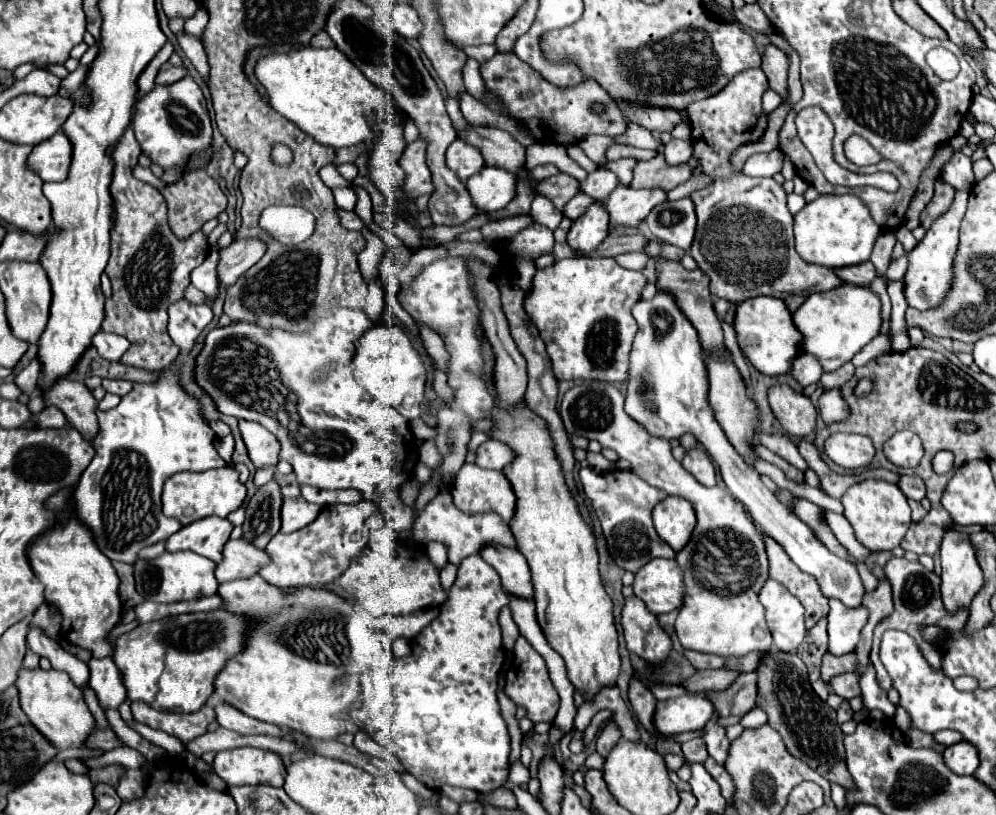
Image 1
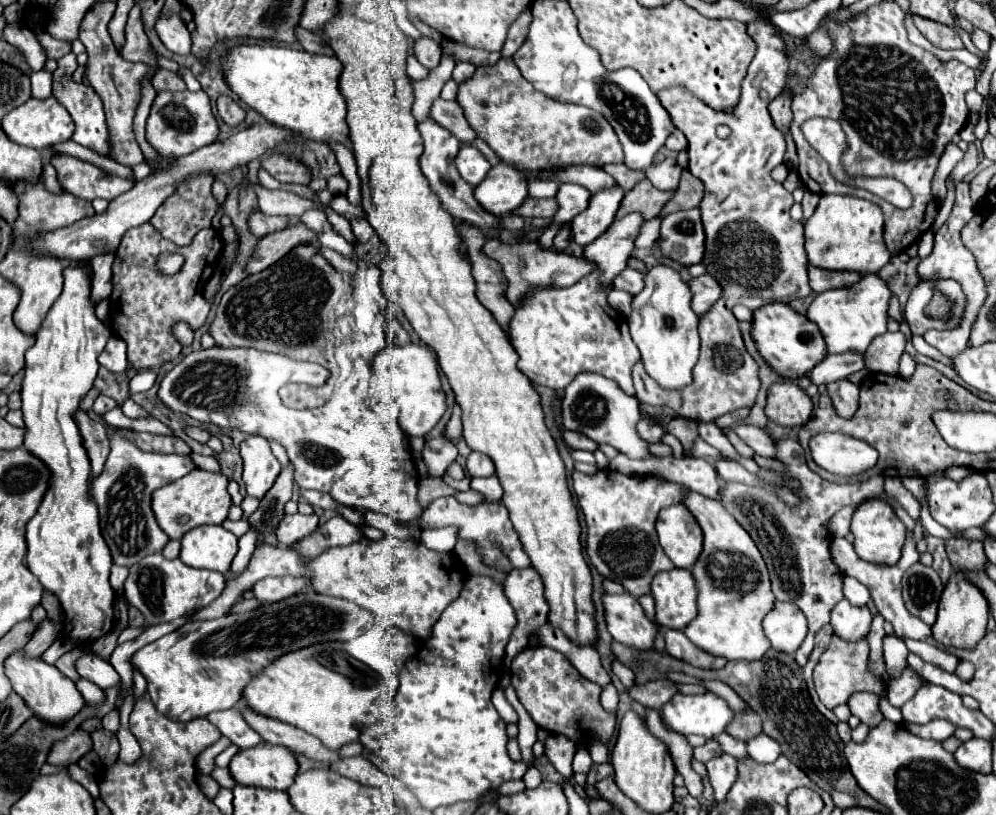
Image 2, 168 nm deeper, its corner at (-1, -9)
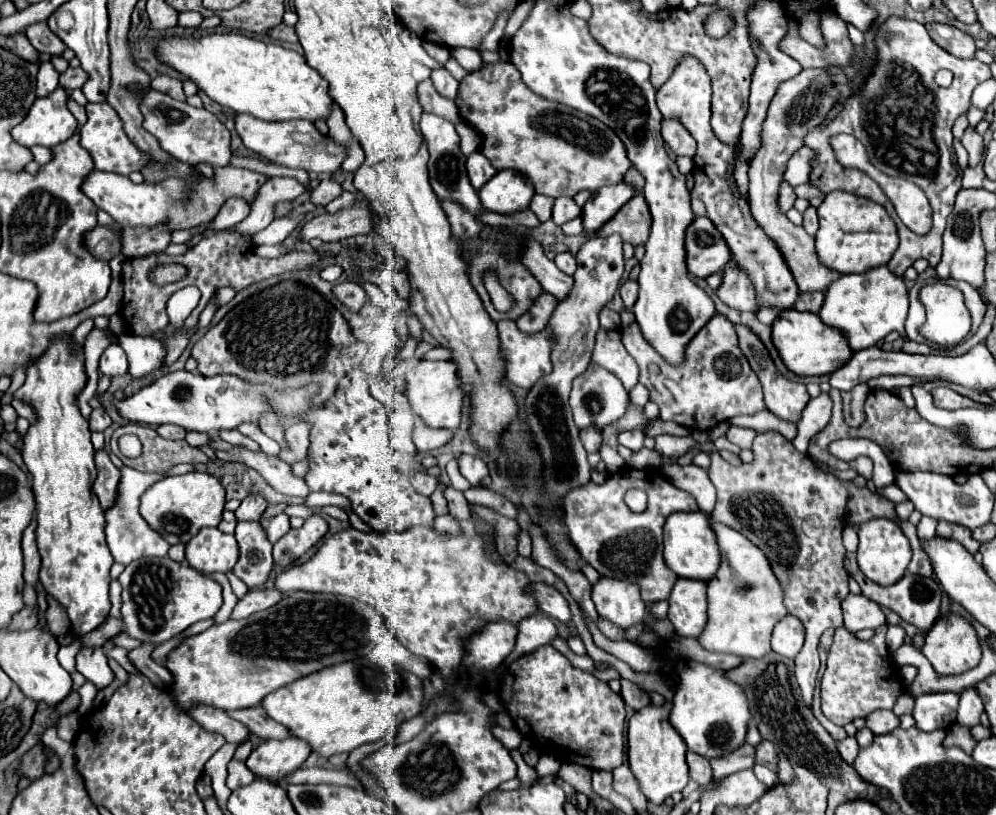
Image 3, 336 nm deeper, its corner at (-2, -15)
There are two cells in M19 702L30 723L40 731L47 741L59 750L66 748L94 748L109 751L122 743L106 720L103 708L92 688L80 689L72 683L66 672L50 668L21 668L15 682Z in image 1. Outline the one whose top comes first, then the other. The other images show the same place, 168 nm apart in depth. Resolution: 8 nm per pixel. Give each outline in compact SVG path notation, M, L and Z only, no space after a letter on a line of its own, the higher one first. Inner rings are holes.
M21 668L18 678L15 682L16 689L19 693L19 702L23 708L23 712L27 714L30 723L40 731L47 741L59 750L66 748L82 748L85 747L85 740L88 739L89 733L94 729L94 719L86 705L83 689L76 687L72 683L72 679L66 672L50 668L50 670L42 670L42 668Z
M87 687L83 689L83 694L86 705L88 705L94 719L94 729L92 733L89 733L88 739L85 740L85 747L109 751L122 746L106 720L106 715L103 708L100 707L96 693L92 691L92 688Z

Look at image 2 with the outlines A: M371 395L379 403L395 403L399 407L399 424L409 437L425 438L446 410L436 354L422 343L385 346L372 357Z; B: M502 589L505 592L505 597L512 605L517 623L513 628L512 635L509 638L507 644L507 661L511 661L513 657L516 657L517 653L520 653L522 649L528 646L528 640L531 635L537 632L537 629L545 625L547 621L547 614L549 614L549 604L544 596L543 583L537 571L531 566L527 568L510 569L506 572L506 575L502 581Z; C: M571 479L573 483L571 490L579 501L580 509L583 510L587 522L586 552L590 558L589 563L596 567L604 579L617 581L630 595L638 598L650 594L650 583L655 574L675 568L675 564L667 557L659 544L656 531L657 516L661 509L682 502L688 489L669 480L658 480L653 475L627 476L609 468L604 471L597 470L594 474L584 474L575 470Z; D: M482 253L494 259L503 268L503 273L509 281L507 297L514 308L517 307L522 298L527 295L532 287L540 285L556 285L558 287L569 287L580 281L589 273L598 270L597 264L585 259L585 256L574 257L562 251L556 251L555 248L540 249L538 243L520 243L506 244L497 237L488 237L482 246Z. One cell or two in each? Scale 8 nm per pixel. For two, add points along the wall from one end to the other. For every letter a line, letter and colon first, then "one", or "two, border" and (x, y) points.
A: one
B: one
C: one
D: one

